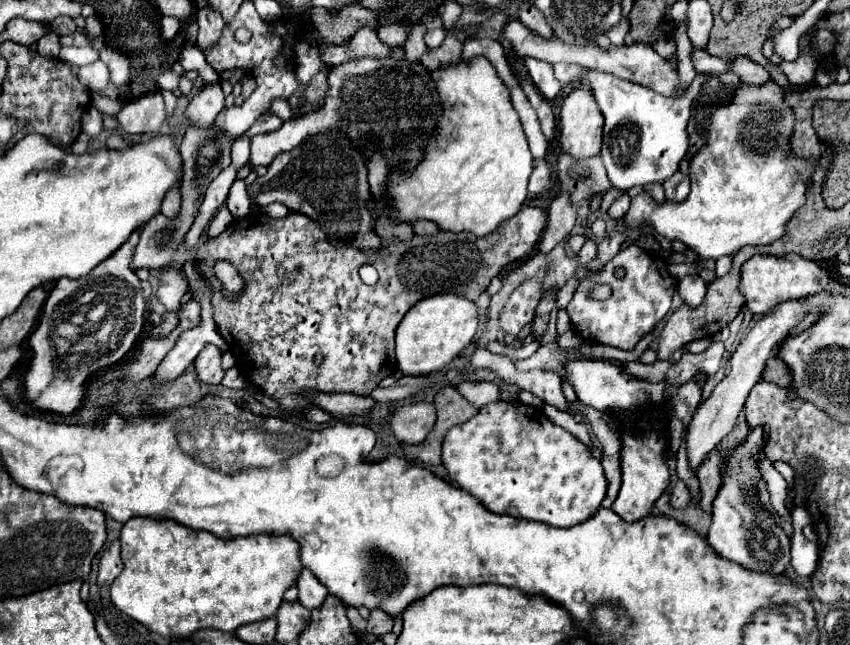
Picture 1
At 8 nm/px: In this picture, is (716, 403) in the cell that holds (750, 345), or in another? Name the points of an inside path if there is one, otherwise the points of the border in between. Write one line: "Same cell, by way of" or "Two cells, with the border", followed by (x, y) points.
Same cell, by way of (740, 376)

